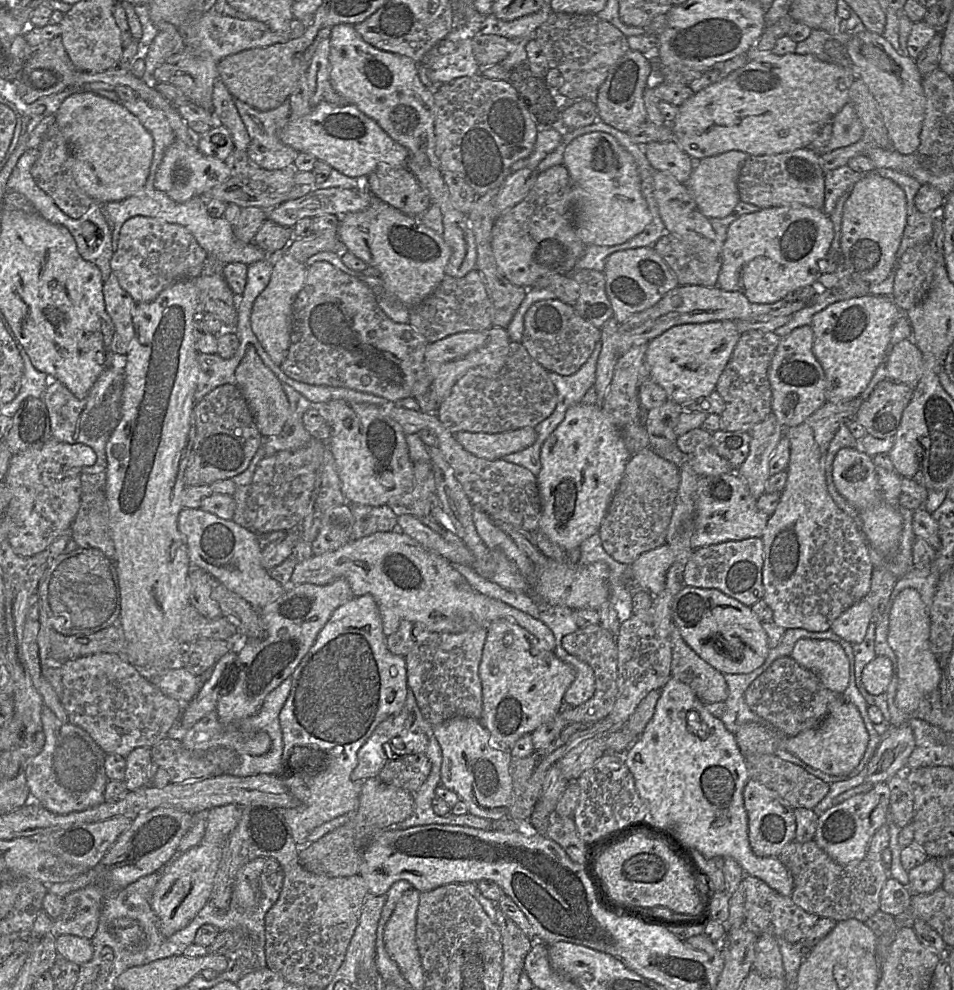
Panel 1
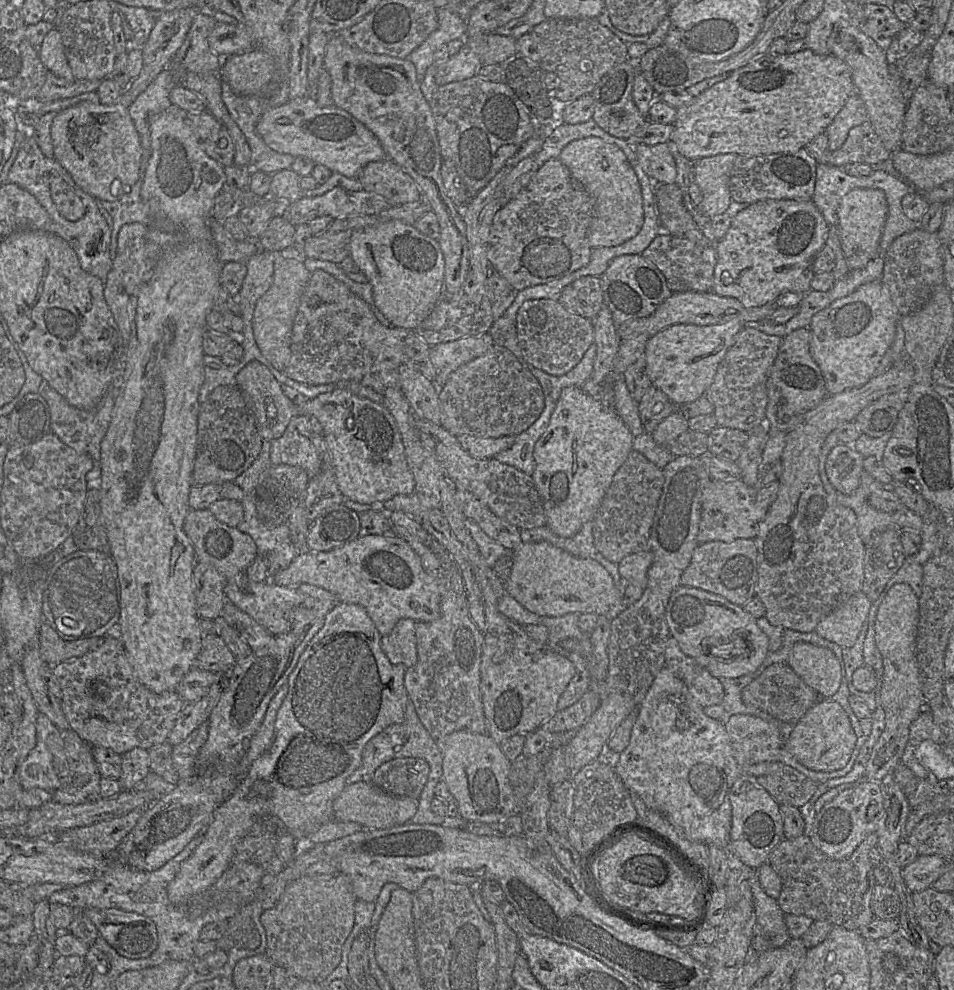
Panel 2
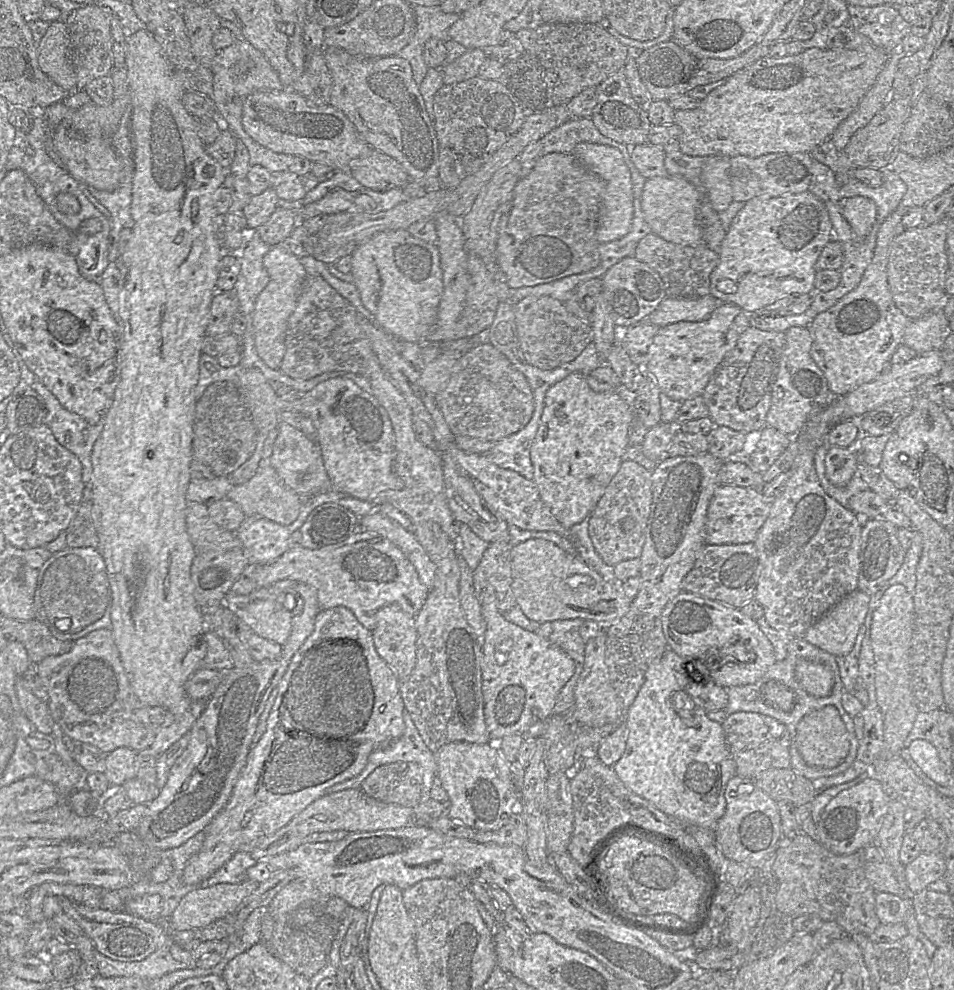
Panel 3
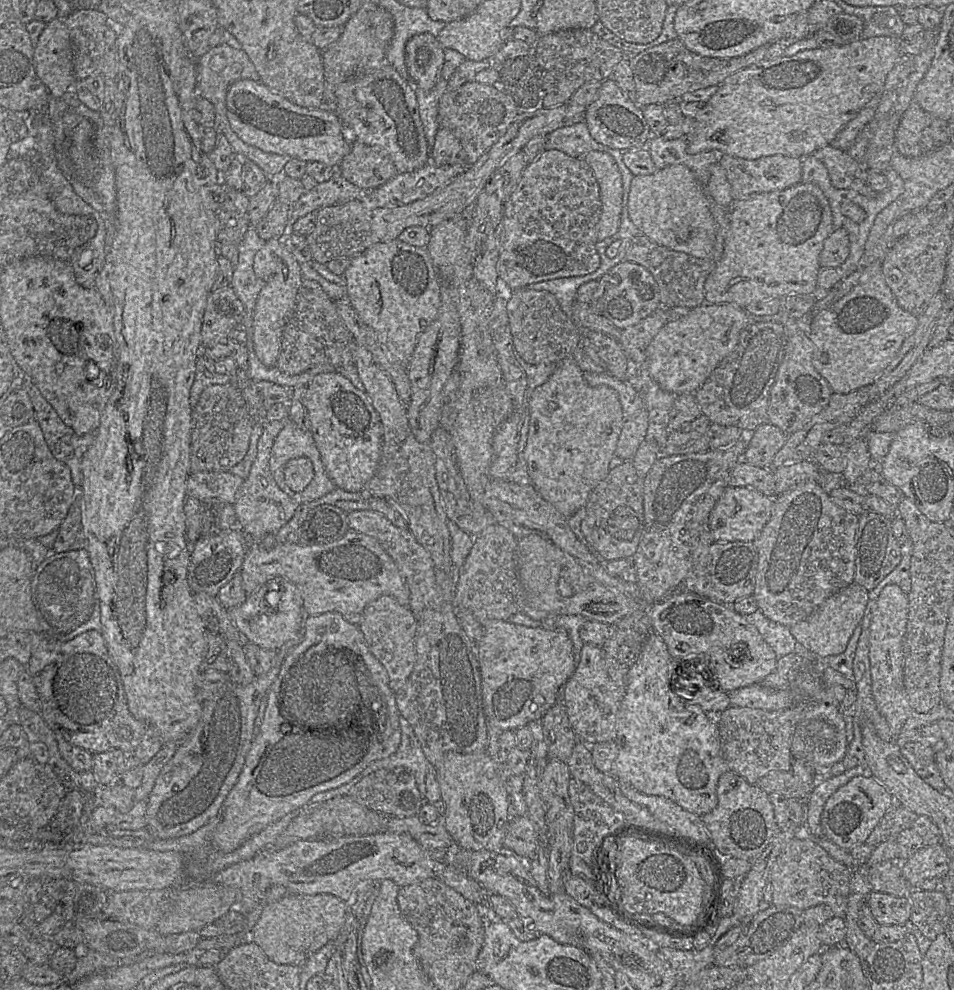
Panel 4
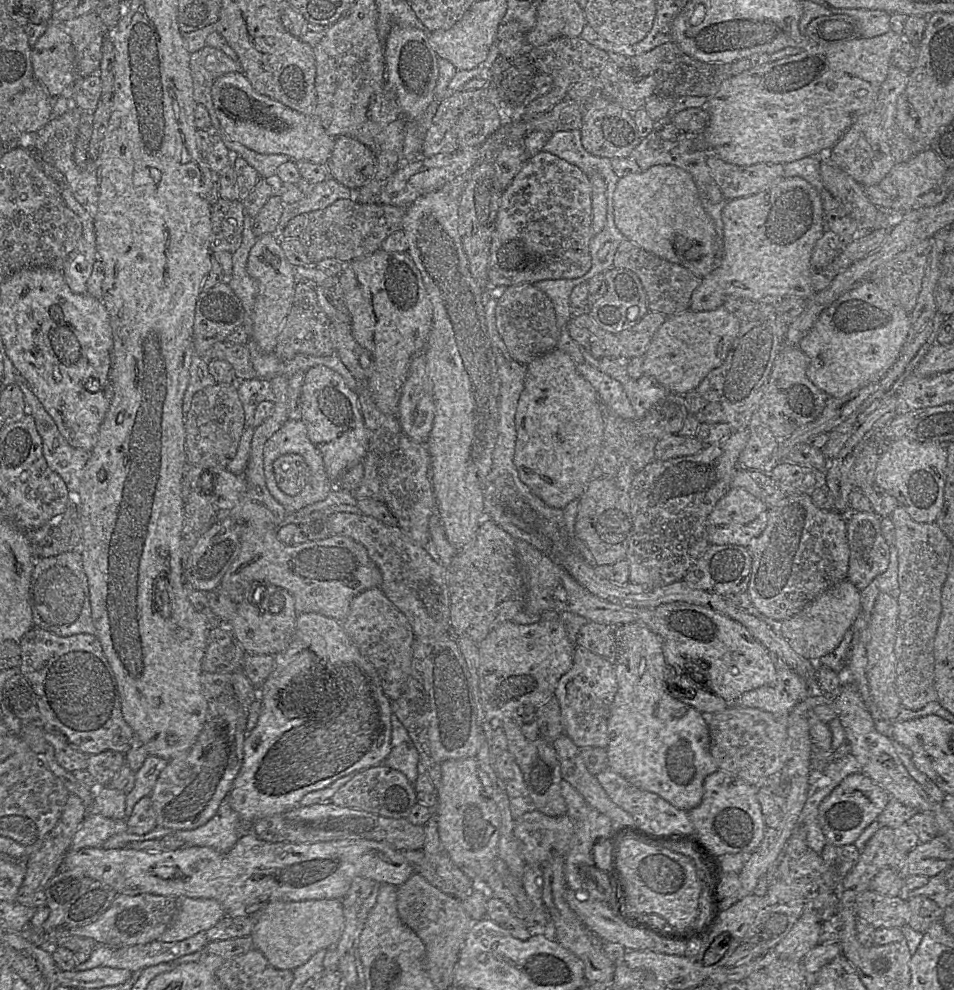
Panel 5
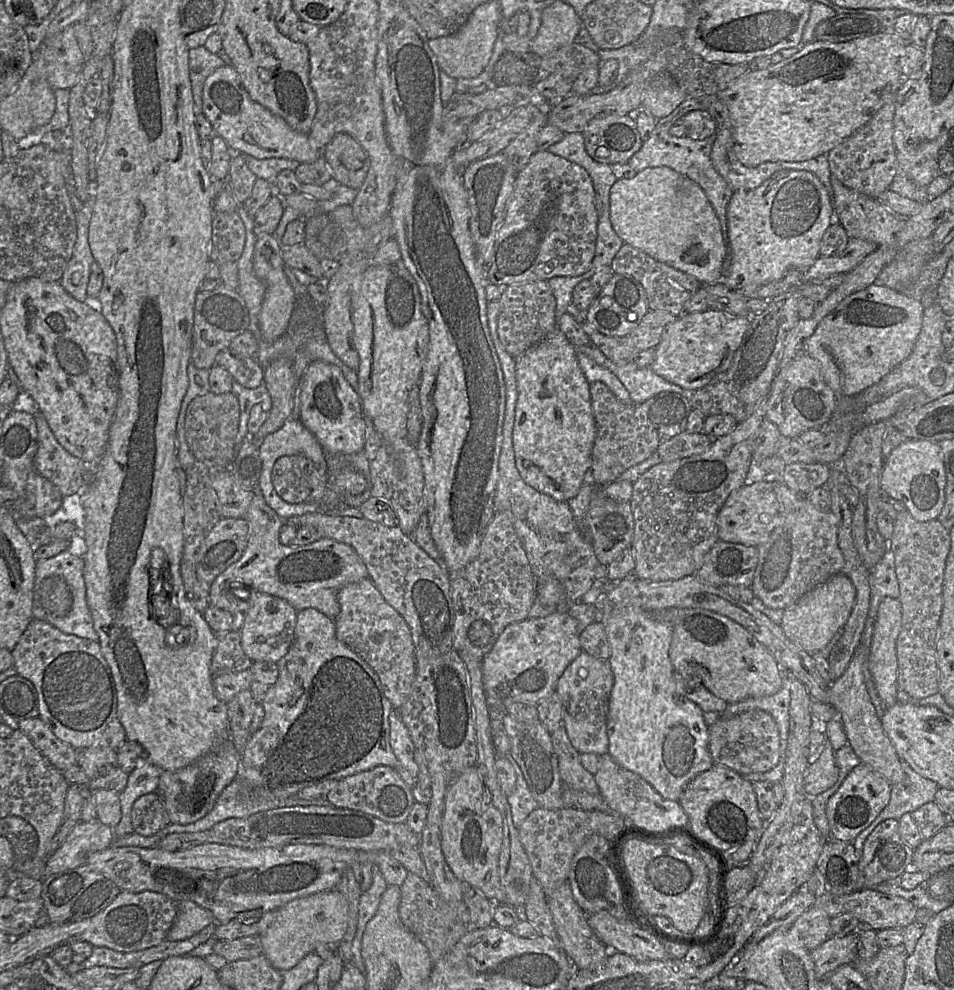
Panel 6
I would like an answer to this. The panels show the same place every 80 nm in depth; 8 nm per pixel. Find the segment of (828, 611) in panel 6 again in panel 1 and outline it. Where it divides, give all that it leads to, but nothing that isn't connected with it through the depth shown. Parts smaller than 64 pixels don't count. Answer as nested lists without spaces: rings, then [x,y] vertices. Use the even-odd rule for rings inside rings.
[[[864,598],[844,611],[833,622],[830,630],[854,645],[863,641],[871,621],[873,621],[873,608]]]

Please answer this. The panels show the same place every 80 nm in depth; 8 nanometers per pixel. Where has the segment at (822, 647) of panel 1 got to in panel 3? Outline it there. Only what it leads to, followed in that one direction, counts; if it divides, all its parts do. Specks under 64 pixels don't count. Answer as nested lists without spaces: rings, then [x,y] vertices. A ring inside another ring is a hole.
[[[799,659],[795,666],[795,676],[799,685],[814,697],[826,697],[832,691],[833,673],[823,664]]]

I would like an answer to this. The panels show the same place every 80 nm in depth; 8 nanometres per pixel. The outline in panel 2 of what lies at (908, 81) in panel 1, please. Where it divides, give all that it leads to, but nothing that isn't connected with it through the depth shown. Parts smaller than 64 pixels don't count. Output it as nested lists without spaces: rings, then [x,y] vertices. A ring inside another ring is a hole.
[[[853,24],[842,27],[838,36],[838,27],[834,26],[827,44],[831,53],[844,60],[852,69],[852,79],[858,95],[864,102],[868,118],[884,147],[897,152],[902,150],[904,120],[908,108],[908,100],[903,91],[903,78],[896,64],[889,64],[886,51],[875,41],[860,31]]]

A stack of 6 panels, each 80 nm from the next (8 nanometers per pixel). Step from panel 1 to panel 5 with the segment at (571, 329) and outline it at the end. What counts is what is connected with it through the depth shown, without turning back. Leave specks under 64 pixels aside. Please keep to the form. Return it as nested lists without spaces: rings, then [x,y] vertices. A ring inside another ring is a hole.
[[[531,283],[507,287],[496,308],[498,331],[512,358],[526,365],[556,348],[561,335],[555,304],[551,297]]]

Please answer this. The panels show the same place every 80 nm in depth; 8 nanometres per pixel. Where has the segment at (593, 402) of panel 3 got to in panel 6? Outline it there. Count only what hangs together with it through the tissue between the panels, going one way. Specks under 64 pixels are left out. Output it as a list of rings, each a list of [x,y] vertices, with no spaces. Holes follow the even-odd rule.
[[[555,328],[544,340],[515,358],[518,398],[513,426],[516,467],[532,488],[558,501],[575,497],[591,467],[596,424],[590,382],[576,357],[576,348]]]

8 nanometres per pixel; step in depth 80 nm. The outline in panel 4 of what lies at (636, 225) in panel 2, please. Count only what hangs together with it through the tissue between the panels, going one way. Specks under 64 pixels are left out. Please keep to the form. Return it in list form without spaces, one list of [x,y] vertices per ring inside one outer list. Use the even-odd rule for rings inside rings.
[[[591,151],[584,158],[599,186],[601,214],[597,224],[598,241],[612,237],[619,229],[623,208],[623,183],[614,158],[604,152]]]

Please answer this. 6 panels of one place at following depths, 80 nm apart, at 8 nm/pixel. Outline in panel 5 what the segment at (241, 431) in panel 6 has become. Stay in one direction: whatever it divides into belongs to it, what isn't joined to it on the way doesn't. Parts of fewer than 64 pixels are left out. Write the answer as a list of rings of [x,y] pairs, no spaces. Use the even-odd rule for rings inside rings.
[[[266,379],[236,380],[236,389],[244,409],[245,428],[253,424],[255,409],[263,401],[274,402],[275,397]]]

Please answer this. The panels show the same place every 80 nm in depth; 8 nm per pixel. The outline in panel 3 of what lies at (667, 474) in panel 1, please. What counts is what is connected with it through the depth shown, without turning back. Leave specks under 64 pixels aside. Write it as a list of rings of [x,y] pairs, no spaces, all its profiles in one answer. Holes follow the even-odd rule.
[[[632,460],[623,461],[589,519],[589,536],[607,564],[615,566],[623,560],[641,556],[652,498],[651,471]]]

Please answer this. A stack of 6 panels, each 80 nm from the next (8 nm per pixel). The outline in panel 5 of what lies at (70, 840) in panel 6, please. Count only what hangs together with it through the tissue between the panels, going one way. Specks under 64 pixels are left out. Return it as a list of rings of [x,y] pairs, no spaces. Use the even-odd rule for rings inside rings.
[[[93,803],[93,810],[90,810],[86,817],[84,818],[83,822],[81,823],[80,827],[75,832],[69,849],[72,850],[79,850],[82,848],[102,848],[103,843],[112,835],[120,832],[127,831],[127,826],[125,819],[116,819],[113,820],[111,818],[104,817],[100,813],[97,813],[94,810],[94,803]]]

